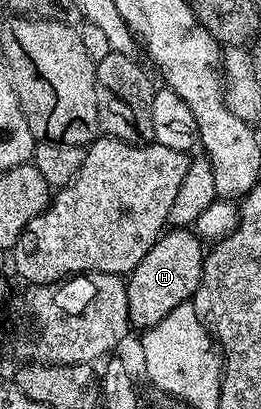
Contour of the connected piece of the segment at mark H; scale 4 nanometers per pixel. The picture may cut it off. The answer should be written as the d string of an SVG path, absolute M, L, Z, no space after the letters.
M170 227L158 238L158 242L140 259L140 263L128 275L128 315L135 330L150 329L168 311L189 302L196 287L200 287L204 260L203 238L186 227Z

